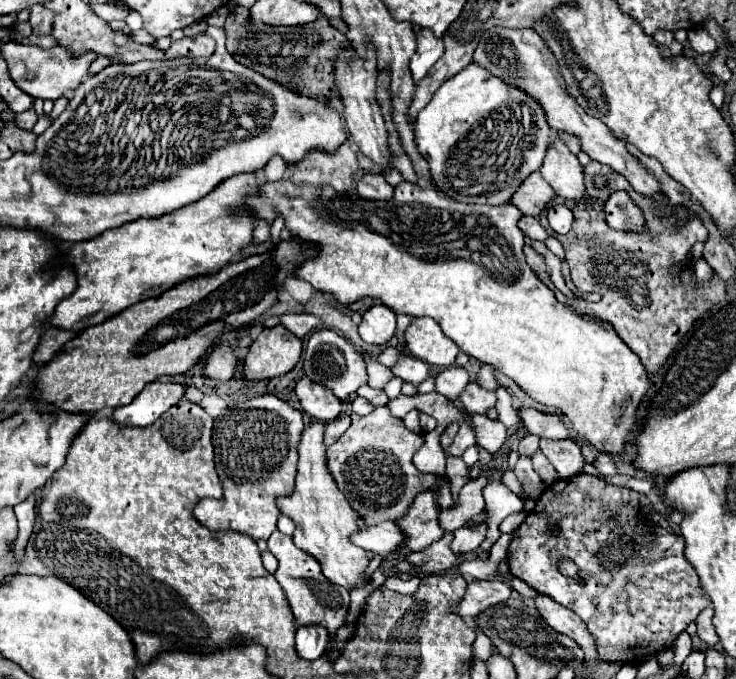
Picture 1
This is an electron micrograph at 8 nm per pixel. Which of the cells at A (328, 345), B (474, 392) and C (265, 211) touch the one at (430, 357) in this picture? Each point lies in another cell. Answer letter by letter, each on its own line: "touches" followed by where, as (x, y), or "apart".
A: apart
B: apart
C: touches (441, 329)

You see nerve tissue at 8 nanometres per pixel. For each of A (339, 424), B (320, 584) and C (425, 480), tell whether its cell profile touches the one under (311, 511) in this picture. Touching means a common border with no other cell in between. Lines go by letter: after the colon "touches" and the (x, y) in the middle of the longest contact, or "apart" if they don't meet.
A: touches (323, 436)
B: touches (319, 565)
C: touches (337, 485)

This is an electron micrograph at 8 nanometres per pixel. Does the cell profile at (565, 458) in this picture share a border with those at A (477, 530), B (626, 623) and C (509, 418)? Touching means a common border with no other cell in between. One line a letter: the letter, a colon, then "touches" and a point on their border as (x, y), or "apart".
A: apart
B: touches (571, 476)
C: apart

